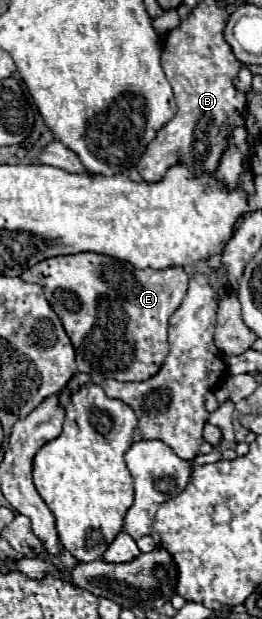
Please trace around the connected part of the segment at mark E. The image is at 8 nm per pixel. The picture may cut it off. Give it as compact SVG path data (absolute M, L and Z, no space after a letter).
M96 252L46 258L24 270L20 278L44 288L74 344L80 372L126 382L146 380L160 370L168 354L168 318L182 304L190 280L182 266L138 270L128 262Z

